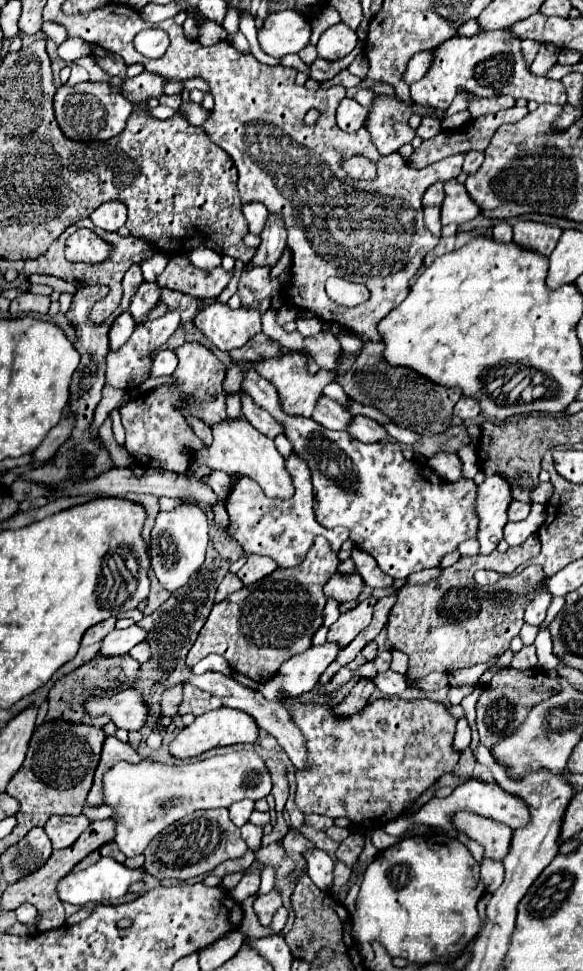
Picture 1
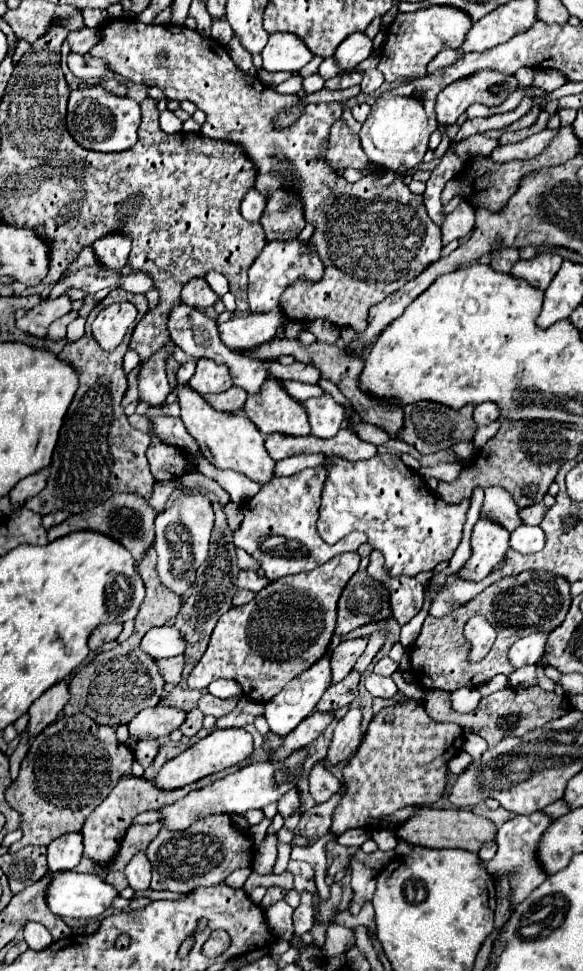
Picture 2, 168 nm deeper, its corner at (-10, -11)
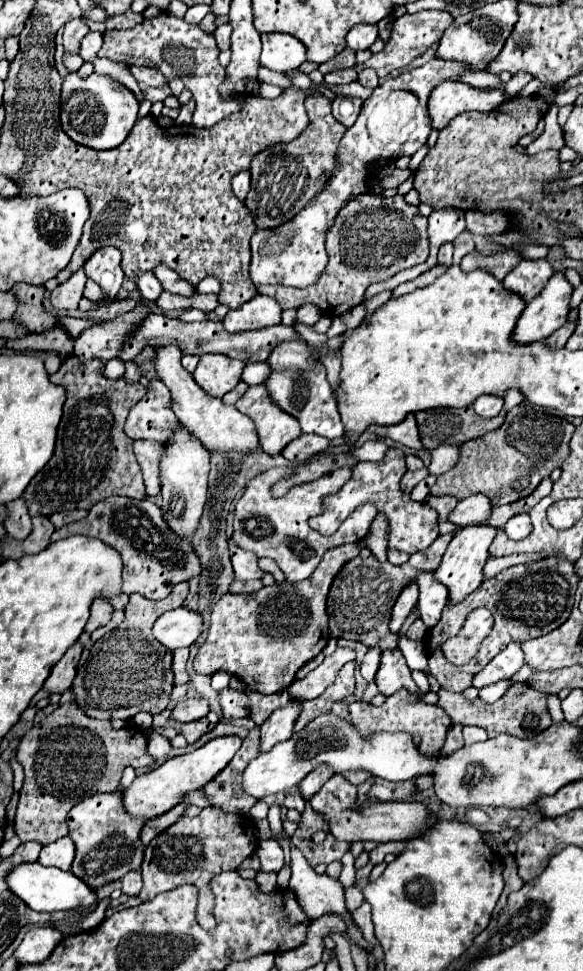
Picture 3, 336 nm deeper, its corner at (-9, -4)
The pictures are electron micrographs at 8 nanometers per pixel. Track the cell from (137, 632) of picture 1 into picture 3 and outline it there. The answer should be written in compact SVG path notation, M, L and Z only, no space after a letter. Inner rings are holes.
M177 607L163 613L155 625L153 635L155 639L165 645L167 649L191 647L203 631L203 617L187 607Z

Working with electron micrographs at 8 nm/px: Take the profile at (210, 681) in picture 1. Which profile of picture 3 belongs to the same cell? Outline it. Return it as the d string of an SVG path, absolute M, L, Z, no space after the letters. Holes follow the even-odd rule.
M333 775L321 791L311 799L311 807L315 813L323 815L329 823L329 833L341 841L407 841L425 833L423 825L429 817L429 809L423 803L369 803L365 807L357 805L357 787L351 785L345 777Z

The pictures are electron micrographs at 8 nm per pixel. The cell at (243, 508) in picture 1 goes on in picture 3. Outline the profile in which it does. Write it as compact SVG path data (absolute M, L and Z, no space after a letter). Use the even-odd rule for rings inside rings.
M275 467L269 469L261 475L257 475L255 479L251 479L245 485L245 493L235 501L235 517L233 517L233 541L247 551L253 551L257 557L269 557L273 559L279 569L285 573L289 583L299 583L303 579L307 579L319 565L323 553L331 547L339 547L345 543L357 543L361 539L365 539L365 535L369 533L371 521L377 515L377 509L369 503L369 505L361 505L361 509L355 509L349 519L345 519L345 523L329 537L313 531L309 527L309 519L317 517L321 513L321 505L323 505L323 497L325 493L337 493L341 489L341 485L345 485L345 479L349 479L351 469L337 469L313 483L303 483L293 487L285 497L281 499L273 499L271 497L271 487L287 477L289 467Z

